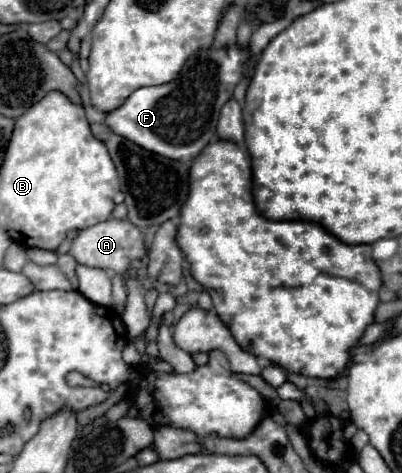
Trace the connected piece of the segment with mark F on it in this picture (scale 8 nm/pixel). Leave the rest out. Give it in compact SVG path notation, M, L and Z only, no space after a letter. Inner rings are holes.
M237 45L225 49L203 49L185 63L175 81L133 91L121 107L107 113L105 125L113 133L145 147L147 151L187 163L215 139L219 111L233 97L233 89L241 81L247 57L249 49L239 49Z

